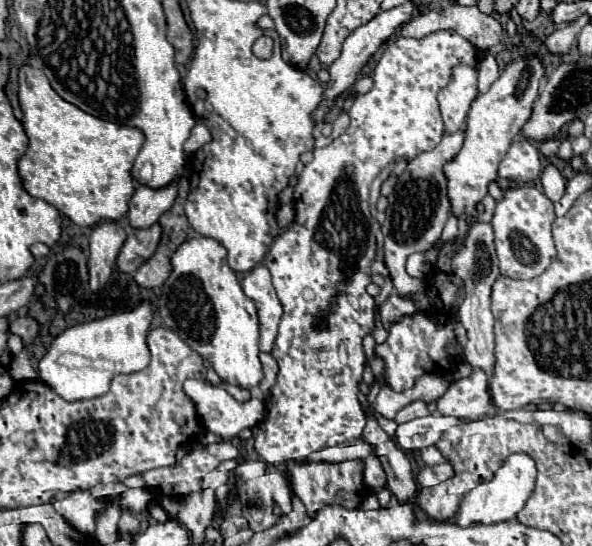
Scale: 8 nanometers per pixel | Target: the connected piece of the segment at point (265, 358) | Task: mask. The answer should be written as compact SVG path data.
M261 353L261 363L263 363L263 373L265 373L265 377L263 377L263 381L259 383L259 389L267 395L269 393L269 389L273 387L273 383L275 383L275 377L277 377L277 361L271 357L271 353Z

